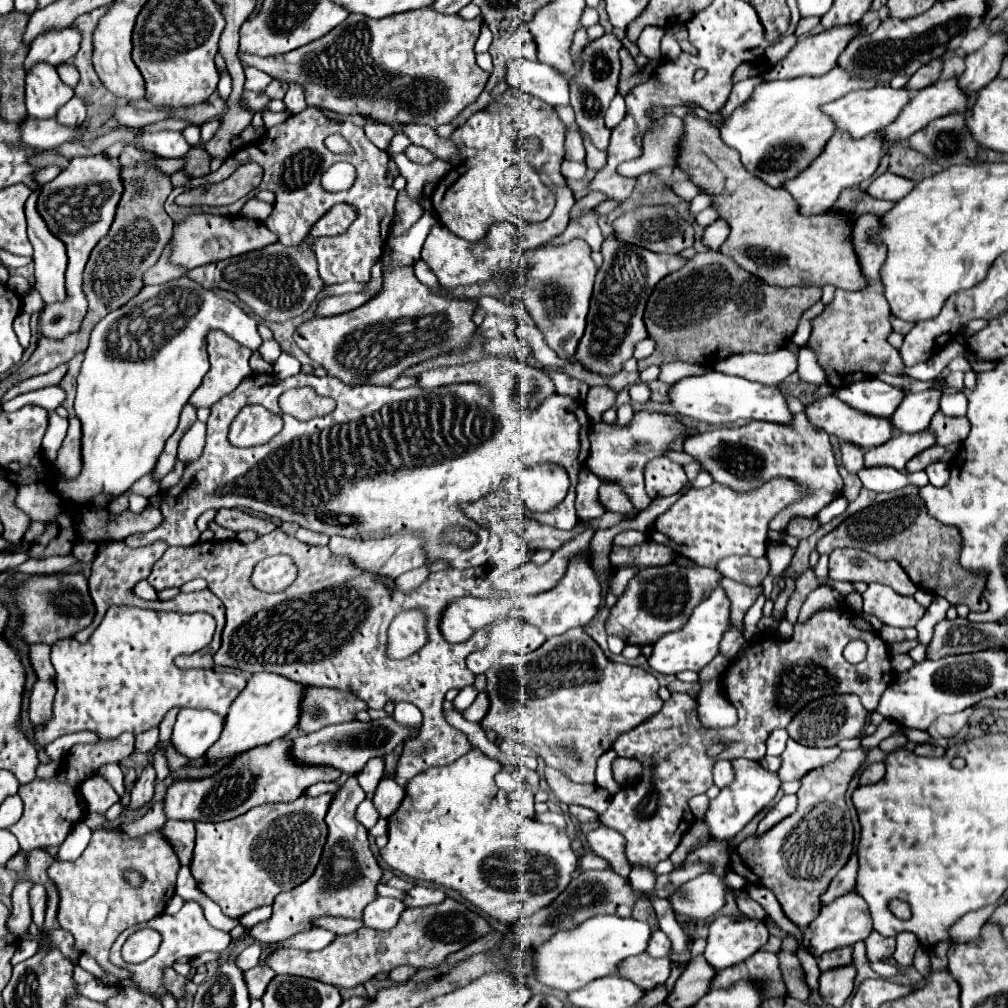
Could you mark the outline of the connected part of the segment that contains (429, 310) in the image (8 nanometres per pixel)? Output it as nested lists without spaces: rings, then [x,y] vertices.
[[[406,266],[386,274],[382,292],[376,294],[376,298],[372,298],[368,304],[346,314],[308,320],[296,330],[294,340],[316,364],[324,366],[330,376],[336,376],[350,386],[354,384],[390,386],[408,366],[466,346],[466,342],[472,338],[472,332],[476,330],[476,324],[472,322],[472,314],[476,308],[478,304],[474,300],[450,300],[434,294],[430,288],[418,282],[412,266]]]

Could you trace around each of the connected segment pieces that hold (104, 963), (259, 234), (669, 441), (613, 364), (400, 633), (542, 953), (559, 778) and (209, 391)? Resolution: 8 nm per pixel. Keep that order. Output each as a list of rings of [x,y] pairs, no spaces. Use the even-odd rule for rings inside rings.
[[[122,828],[92,832],[90,844],[78,860],[54,862],[54,868],[48,870],[52,882],[56,882],[60,890],[60,924],[72,932],[76,940],[74,948],[80,954],[90,954],[104,970],[112,972],[114,976],[128,978],[130,972],[126,968],[118,968],[108,960],[110,946],[122,930],[148,922],[164,912],[168,898],[174,896],[178,868],[178,856],[160,832],[138,838],[130,838]],[[126,870],[136,870],[142,876],[142,884],[130,886],[124,878]]]
[[[206,212],[188,214],[186,220],[174,224],[174,234],[170,240],[170,262],[186,270],[192,270],[204,264],[212,264],[218,260],[264,248],[276,240],[276,234],[272,234],[264,226],[264,222],[258,220],[248,220],[244,216],[216,216]]]
[[[640,410],[634,414],[632,422],[626,426],[614,426],[606,422],[598,422],[590,428],[590,456],[586,466],[592,474],[596,474],[602,482],[614,482],[622,488],[622,492],[630,498],[630,502],[644,510],[652,500],[644,490],[644,468],[652,458],[662,458],[670,450],[670,446],[682,436],[696,436],[694,428],[684,426],[674,416],[664,412]]]
[[[610,234],[600,248],[604,262],[598,268],[594,292],[590,300],[590,312],[586,322],[586,332],[578,344],[576,358],[582,366],[598,374],[614,374],[622,370],[622,364],[632,358],[636,342],[648,336],[644,326],[644,308],[654,290],[654,286],[672,270],[680,270],[686,264],[686,258],[680,254],[658,254],[646,248],[626,244]]]
[[[412,609],[400,613],[388,628],[386,656],[408,658],[418,652],[428,642],[426,619],[420,609]]]
[[[596,916],[588,922],[580,924],[576,930],[566,930],[564,934],[556,934],[544,946],[534,950],[534,968],[538,980],[550,988],[558,988],[564,992],[574,992],[588,982],[604,976],[612,976],[618,972],[622,960],[634,954],[646,952],[650,940],[648,922],[640,922],[636,918],[616,918],[616,916]]]
[[[550,766],[544,768],[544,776],[550,790],[564,804],[580,804],[598,814],[602,814],[610,804],[610,794],[596,784],[576,784]]]
[[[220,330],[208,334],[208,354],[210,372],[204,376],[202,384],[190,398],[196,408],[210,408],[224,394],[230,394],[248,374],[252,374],[248,366],[252,350],[238,344]]]

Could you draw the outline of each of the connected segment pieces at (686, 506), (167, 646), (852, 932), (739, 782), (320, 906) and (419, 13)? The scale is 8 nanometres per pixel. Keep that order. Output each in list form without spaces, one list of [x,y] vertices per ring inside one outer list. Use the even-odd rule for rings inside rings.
[[[772,478],[770,482],[766,482],[766,484],[762,484],[760,488],[754,488],[754,490],[748,490],[748,492],[734,492],[732,488],[728,488],[728,486],[724,486],[724,484],[712,484],[712,486],[708,486],[708,488],[702,488],[702,490],[690,490],[688,494],[684,494],[684,496],[680,496],[678,498],[678,502],[666,512],[666,514],[662,514],[662,516],[658,516],[656,518],[656,524],[654,524],[654,528],[652,528],[652,532],[650,532],[650,540],[654,540],[654,542],[658,542],[658,544],[666,544],[666,546],[670,546],[670,548],[674,548],[676,552],[682,548],[682,554],[684,554],[684,550],[688,550],[688,558],[690,560],[694,560],[696,564],[700,564],[700,566],[712,566],[714,568],[714,564],[720,560],[720,558],[726,558],[726,556],[732,556],[732,554],[740,554],[740,556],[752,556],[752,558],[760,558],[760,556],[764,556],[766,554],[766,542],[768,542],[768,522],[770,522],[770,518],[774,518],[774,514],[778,514],[784,506],[788,506],[788,504],[792,504],[796,498],[800,496],[800,488],[794,484],[794,482],[790,482],[790,480],[786,480],[786,478]]]
[[[112,606],[108,610],[108,614],[104,616],[102,624],[96,628],[96,632],[90,636],[88,642],[78,642],[74,638],[66,638],[66,640],[60,640],[52,646],[52,664],[56,668],[56,700],[54,700],[54,718],[40,730],[36,730],[36,742],[40,746],[46,746],[50,742],[54,742],[58,736],[62,734],[72,734],[72,732],[82,732],[82,730],[92,730],[100,736],[100,740],[108,740],[108,738],[116,738],[120,736],[122,732],[130,732],[130,734],[140,734],[140,732],[146,732],[154,726],[158,726],[164,718],[164,714],[174,708],[174,706],[180,706],[180,708],[208,708],[208,710],[216,710],[218,714],[228,714],[228,708],[230,704],[236,700],[236,696],[246,688],[246,678],[242,674],[234,674],[234,672],[216,672],[216,670],[180,670],[174,666],[174,658],[179,655],[190,655],[203,647],[210,644],[213,639],[216,628],[216,621],[210,614],[204,614],[204,612],[194,612],[194,614],[172,614],[172,612],[154,612],[154,610],[140,610],[140,608],[132,608],[132,606]],[[190,642],[197,642],[197,647],[191,647]]]
[[[854,890],[836,898],[832,904],[822,906],[818,918],[812,924],[814,926],[810,926],[804,932],[804,946],[810,950],[810,954],[814,958],[818,958],[820,954],[824,954],[828,950],[840,948],[840,946],[852,946],[852,944],[868,938],[868,934],[874,930],[872,928],[872,918],[870,918],[870,912],[868,912],[868,904]]]
[[[740,758],[740,760],[734,760],[732,766],[736,772],[736,780],[732,782],[732,786],[726,786],[720,790],[720,794],[710,802],[710,808],[704,814],[704,822],[708,824],[710,834],[716,840],[728,840],[728,838],[736,836],[762,808],[766,808],[774,800],[774,796],[780,788],[778,774],[764,770],[756,762],[748,762],[748,760]]]
[[[350,776],[344,786],[336,792],[332,806],[326,814],[328,824],[328,840],[324,846],[324,854],[312,878],[300,884],[296,890],[288,894],[280,894],[272,904],[274,914],[268,922],[262,922],[250,930],[252,938],[264,944],[274,944],[286,940],[292,934],[312,928],[310,920],[318,916],[344,916],[344,918],[360,918],[364,906],[376,898],[376,884],[380,882],[382,870],[368,848],[368,830],[356,820],[356,806],[366,798],[364,790],[356,782],[356,776]]]
[[[432,8],[392,14],[380,20],[350,14],[324,38],[292,50],[292,54],[244,58],[244,64],[268,72],[282,82],[300,82],[310,108],[374,116],[390,124],[416,122],[436,128],[452,122],[466,106],[476,102],[488,82],[490,74],[476,64],[474,56],[480,24],[480,18],[464,20],[458,14],[440,14]],[[412,80],[414,96],[370,96],[380,84],[386,90],[402,92]]]

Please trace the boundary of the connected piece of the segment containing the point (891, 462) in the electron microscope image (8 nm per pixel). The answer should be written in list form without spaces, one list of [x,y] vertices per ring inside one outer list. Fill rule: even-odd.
[[[930,430],[916,434],[894,434],[886,444],[866,450],[864,466],[892,466],[902,470],[908,460],[912,460],[922,450],[936,444],[936,436]]]

